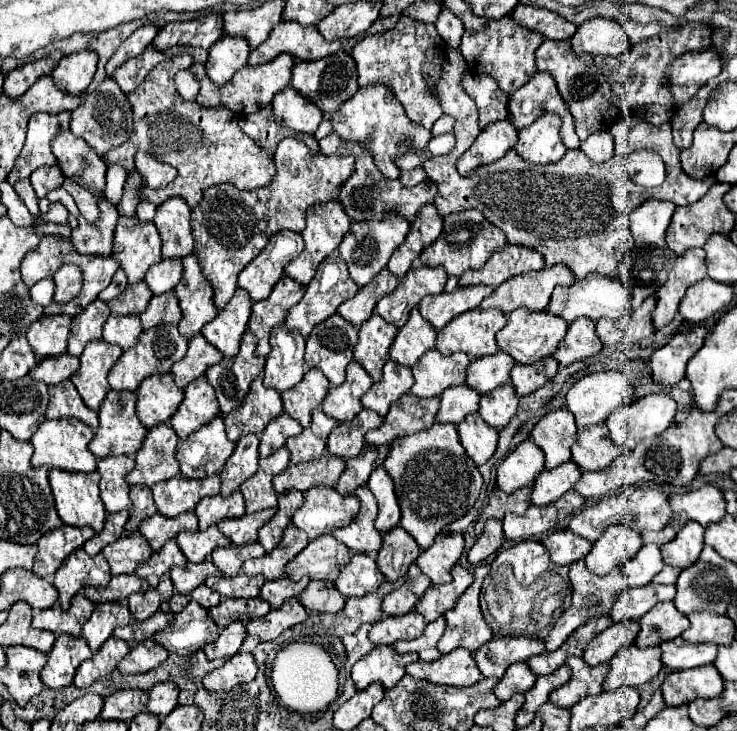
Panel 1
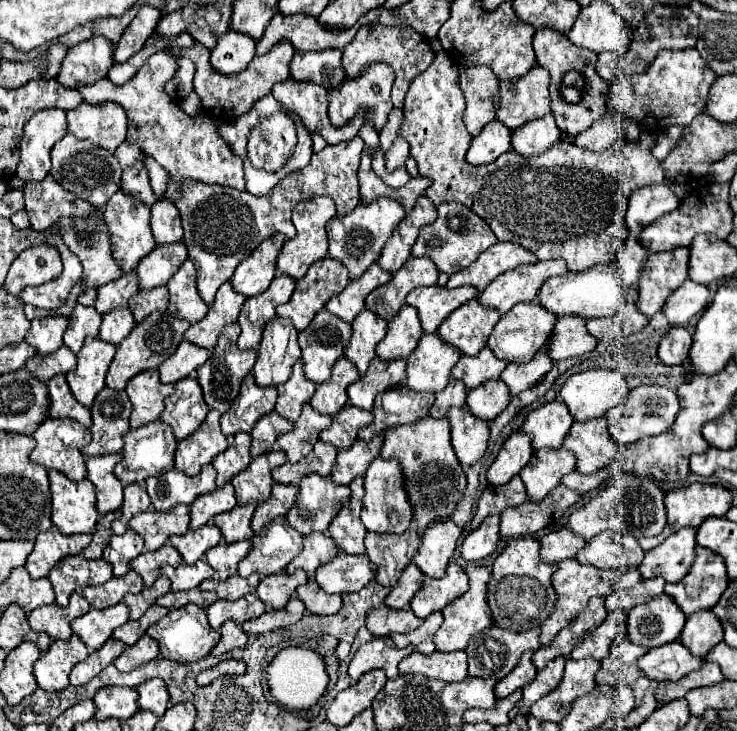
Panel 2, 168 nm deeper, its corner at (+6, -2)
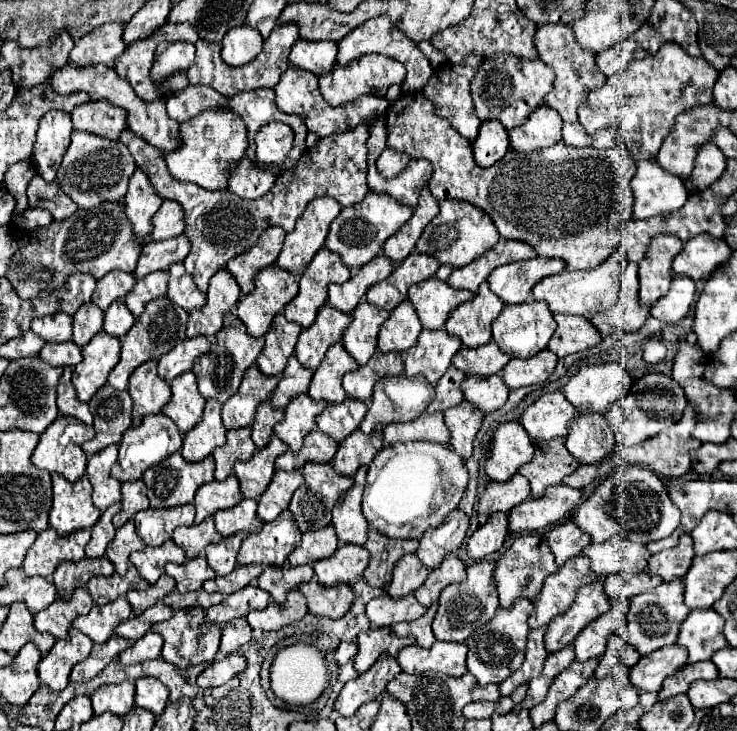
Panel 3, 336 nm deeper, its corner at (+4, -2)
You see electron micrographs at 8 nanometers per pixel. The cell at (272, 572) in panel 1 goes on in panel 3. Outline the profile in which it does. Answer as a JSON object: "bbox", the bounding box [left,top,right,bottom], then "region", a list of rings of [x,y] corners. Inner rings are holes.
{"bbox":[238,509,302,565],"region":[[[286,509],[278,515],[278,519],[266,523],[260,533],[248,535],[242,541],[238,551],[240,565],[284,565],[288,555],[298,547],[302,541],[302,533]]]}

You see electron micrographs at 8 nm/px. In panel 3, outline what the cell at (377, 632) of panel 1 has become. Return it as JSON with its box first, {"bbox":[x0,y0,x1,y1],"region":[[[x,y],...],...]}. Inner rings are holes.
{"bbox":[366,595,426,627],"region":[[[388,595],[376,597],[366,605],[366,617],[376,627],[392,627],[400,621],[414,621],[426,613],[414,595],[406,595],[402,599],[392,599]]]}

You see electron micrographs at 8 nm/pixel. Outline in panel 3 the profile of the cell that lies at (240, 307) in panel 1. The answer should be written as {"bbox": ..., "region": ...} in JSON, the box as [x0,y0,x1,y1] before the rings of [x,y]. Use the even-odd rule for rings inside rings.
{"bbox":[186,269,240,337],"region":[[[220,269],[212,279],[210,279],[210,289],[206,293],[206,305],[200,311],[194,311],[188,321],[186,335],[188,337],[214,337],[216,331],[222,327],[222,321],[228,313],[234,311],[240,299],[240,287],[234,281],[234,277],[226,271]]]}

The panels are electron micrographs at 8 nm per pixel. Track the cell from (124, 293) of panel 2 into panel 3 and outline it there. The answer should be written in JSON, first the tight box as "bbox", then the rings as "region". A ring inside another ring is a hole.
{"bbox":[92,271,136,311],"region":[[[110,271],[108,275],[104,275],[92,295],[92,303],[96,303],[102,311],[106,311],[110,307],[110,303],[114,303],[116,299],[122,299],[128,295],[128,291],[134,287],[136,277],[132,273],[124,273],[124,271]]]}

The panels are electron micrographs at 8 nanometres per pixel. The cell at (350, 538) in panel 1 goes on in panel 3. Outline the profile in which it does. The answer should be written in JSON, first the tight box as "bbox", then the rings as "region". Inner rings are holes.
{"bbox":[332,467,368,545],"region":[[[360,467],[354,475],[354,485],[346,491],[332,509],[332,525],[336,529],[340,545],[366,545],[368,539],[368,523],[362,515],[362,491],[366,483],[368,467]]]}

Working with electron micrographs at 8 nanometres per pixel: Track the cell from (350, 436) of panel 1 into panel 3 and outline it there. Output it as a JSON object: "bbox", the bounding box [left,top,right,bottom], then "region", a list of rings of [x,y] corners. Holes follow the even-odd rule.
{"bbox":[316,399,368,441],"region":[[[346,399],[338,405],[328,405],[322,415],[318,415],[316,423],[318,429],[330,435],[334,441],[342,441],[350,433],[354,433],[360,427],[360,421],[364,419],[368,407],[364,401],[358,399]]]}

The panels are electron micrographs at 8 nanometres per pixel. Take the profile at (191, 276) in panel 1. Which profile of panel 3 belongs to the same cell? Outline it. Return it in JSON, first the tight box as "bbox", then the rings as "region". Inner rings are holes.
{"bbox":[166,263,206,313],"region":[[[174,263],[170,267],[170,283],[168,283],[166,295],[172,303],[180,305],[188,313],[202,309],[206,303],[206,293],[196,289],[192,275],[186,273],[186,269],[184,269],[184,263]]]}

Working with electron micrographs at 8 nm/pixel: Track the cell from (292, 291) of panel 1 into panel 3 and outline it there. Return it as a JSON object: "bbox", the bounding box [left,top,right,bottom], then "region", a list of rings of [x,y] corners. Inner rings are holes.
{"bbox":[236,265,298,337],"region":[[[272,265],[260,271],[254,283],[256,289],[238,301],[236,315],[252,337],[262,337],[270,329],[272,319],[296,297],[298,281],[290,271]]]}

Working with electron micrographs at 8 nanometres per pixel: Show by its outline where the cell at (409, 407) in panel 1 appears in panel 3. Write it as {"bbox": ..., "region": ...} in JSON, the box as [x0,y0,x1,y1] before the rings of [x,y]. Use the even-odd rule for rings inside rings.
{"bbox":[360,375,434,433],"region":[[[406,375],[380,379],[374,387],[374,395],[372,395],[372,403],[368,407],[368,413],[366,413],[364,421],[360,423],[360,431],[370,433],[378,423],[388,425],[388,423],[412,421],[418,415],[422,415],[432,401],[434,401],[434,387],[424,379],[408,379]]]}

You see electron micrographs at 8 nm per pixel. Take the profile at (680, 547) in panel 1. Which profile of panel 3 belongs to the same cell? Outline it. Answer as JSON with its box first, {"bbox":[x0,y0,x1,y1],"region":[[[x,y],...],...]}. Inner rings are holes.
{"bbox":[648,535,694,583],"region":[[[682,535],[676,547],[660,551],[650,557],[648,571],[658,573],[668,583],[686,575],[686,571],[690,569],[692,557],[694,557],[694,541],[690,535]]]}

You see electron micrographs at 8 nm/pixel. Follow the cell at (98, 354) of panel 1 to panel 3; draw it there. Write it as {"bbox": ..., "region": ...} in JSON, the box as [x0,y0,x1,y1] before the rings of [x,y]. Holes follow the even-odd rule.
{"bbox":[72,331,120,403],"region":[[[100,331],[86,347],[82,347],[82,357],[82,363],[74,367],[72,385],[78,399],[86,403],[106,383],[110,371],[120,361],[120,341]]]}

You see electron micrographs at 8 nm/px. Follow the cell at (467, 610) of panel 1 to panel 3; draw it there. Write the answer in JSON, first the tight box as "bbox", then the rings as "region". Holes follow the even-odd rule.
{"bbox":[432,561,498,643],"region":[[[480,561],[468,567],[468,579],[462,583],[452,583],[440,593],[440,607],[436,613],[436,619],[432,623],[432,631],[438,641],[448,641],[448,643],[462,643],[472,635],[474,629],[482,627],[488,623],[498,605],[498,595],[492,579],[494,563],[492,561]]]}

